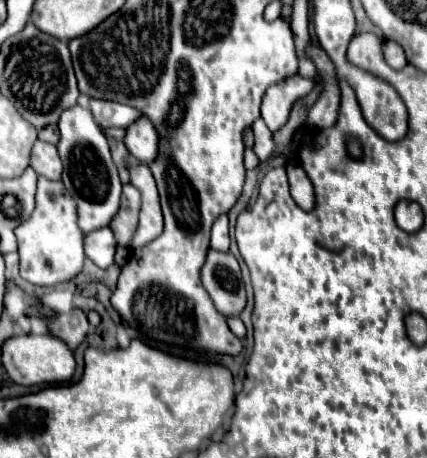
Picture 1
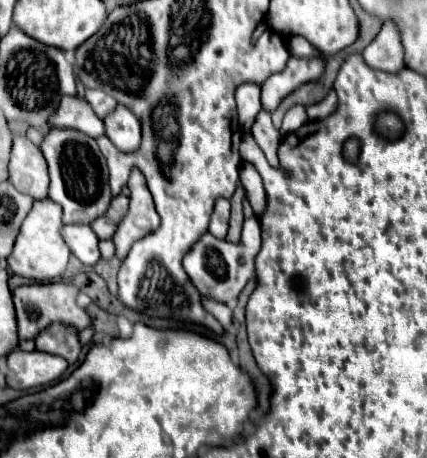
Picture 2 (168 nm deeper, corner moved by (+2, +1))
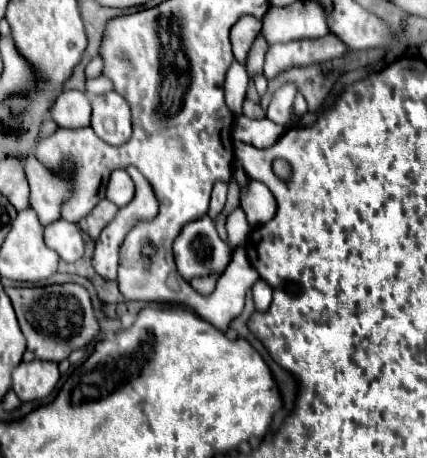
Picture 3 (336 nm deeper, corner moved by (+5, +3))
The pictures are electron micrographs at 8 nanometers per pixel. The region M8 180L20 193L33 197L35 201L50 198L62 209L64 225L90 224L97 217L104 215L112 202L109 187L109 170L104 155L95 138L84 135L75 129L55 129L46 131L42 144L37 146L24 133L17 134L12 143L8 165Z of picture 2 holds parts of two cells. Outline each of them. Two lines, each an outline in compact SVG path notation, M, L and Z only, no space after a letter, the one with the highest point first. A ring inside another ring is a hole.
M52 127L46 131L39 149L45 157L50 179L47 198L61 206L64 225L90 224L97 217L104 215L113 197L109 187L106 159L95 138L75 129Z
M24 133L14 137L8 175L7 181L20 193L33 197L35 201L47 199L50 179L45 157L39 146Z

